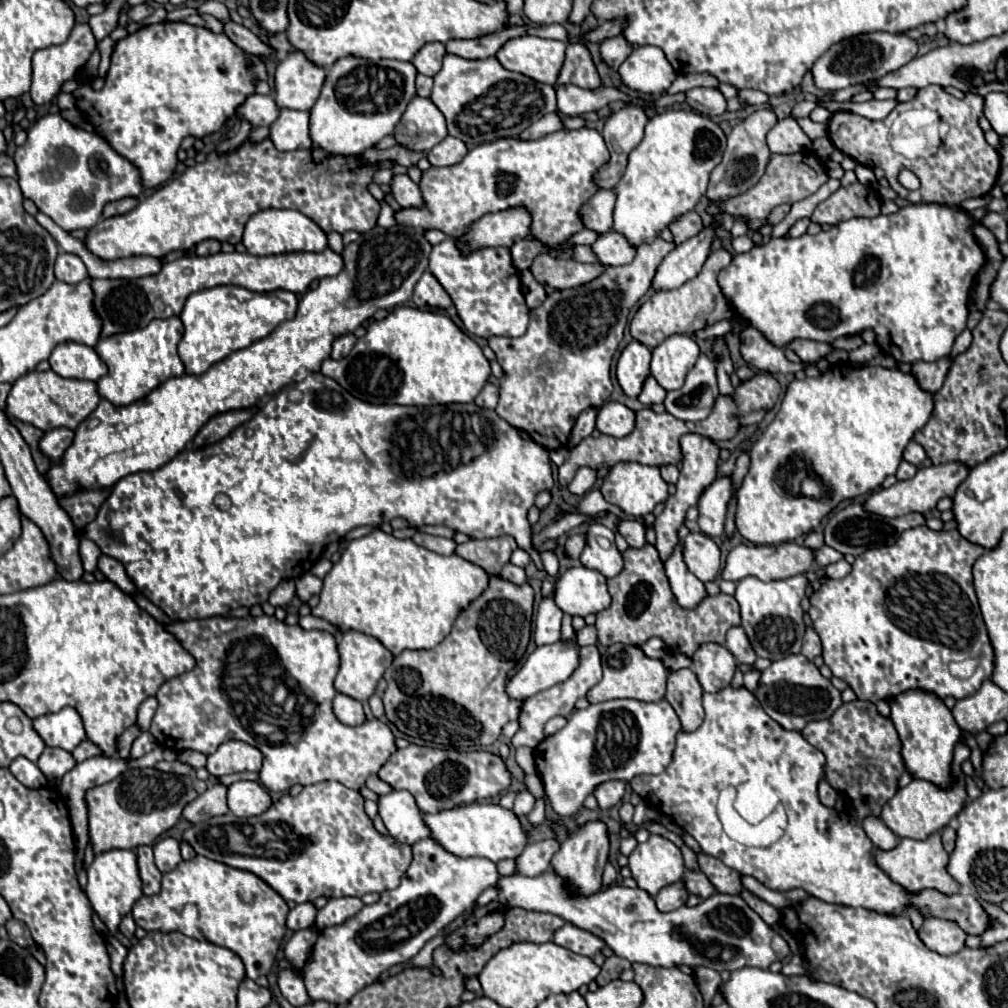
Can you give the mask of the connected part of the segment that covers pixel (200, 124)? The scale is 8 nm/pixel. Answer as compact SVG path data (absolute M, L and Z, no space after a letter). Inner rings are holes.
M161 22L161 24L151 24L145 28L139 28L133 34L127 34L127 38L119 40L115 44L113 56L111 56L111 68L105 76L105 86L101 90L91 90L91 86L79 86L73 94L77 98L77 108L97 126L97 134L101 134L121 156L125 156L127 160L131 160L139 170L141 170L141 182L147 190L153 190L161 184L165 184L171 178L173 172L173 156L179 150L179 144L185 136L195 136L195 138L203 138L209 136L213 132L217 132L227 118L231 118L235 114L235 108L239 108L239 104L243 104L243 100L247 100L247 96L255 94L255 86L259 80L267 80L267 66L265 60L259 60L259 56L251 56L247 52L243 52L239 46L235 46L225 34L215 34L203 26L191 26L185 22Z

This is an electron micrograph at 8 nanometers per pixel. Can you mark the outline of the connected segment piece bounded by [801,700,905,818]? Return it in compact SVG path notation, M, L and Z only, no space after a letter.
M855 700L855 702L843 704L827 720L807 724L801 734L805 736L805 740L809 744L813 744L817 750L821 750L825 754L825 760L827 760L827 764L825 764L827 782L837 792L845 792L851 798L853 812L857 814L857 818L865 818L869 814L879 816L883 804L887 804L887 800L891 796L895 796L895 792L897 792L897 778L905 772L905 766L903 766L903 760L901 760L901 742L899 742L899 736L897 736L897 730L893 726L893 722L889 718L879 716L871 702Z

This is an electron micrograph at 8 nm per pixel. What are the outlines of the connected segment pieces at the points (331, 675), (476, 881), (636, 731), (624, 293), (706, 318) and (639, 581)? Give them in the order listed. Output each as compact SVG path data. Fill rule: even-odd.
M213 616L213 618L205 618L205 620L187 620L187 622L173 622L167 626L167 630L171 634L177 636L177 640L183 644L185 650L189 650L195 658L195 668L191 672L185 672L181 676L175 676L171 680L167 680L159 692L157 692L157 700L159 700L159 706L157 706L157 712L153 716L153 722L151 722L151 728L149 732L155 736L155 740L165 746L165 748L175 748L175 750L197 750L201 754L213 754L223 742L227 740L243 740L255 748L259 748L263 752L263 770L259 772L259 780L261 784L271 790L271 792L283 792L283 790L289 790L291 786L295 784L317 784L317 782L323 782L323 780L335 780L335 782L341 782L343 786L347 788L353 788L353 790L359 790L367 776L369 774L375 774L379 772L379 768L389 760L389 756L397 750L395 748L395 738L393 738L393 732L389 730L387 724L379 722L379 720L371 720L367 724L361 724L361 726L345 726L341 724L333 710L331 710L331 700L333 696L337 694L335 688L333 688L333 680L335 680L335 674L339 672L339 650L337 650L337 640L325 632L325 630L303 630L299 624L297 626L287 626L283 622L279 622L277 618L273 616L247 616L247 618L221 618L221 616ZM253 712L253 720L247 722L245 720L245 714L249 716Z
M425 838L411 846L413 860L395 890L387 890L375 904L341 926L325 928L313 948L313 958L303 968L305 986L313 1000L335 1004L349 1002L355 992L373 984L381 972L411 960L427 940L449 922L475 906L477 896L499 880L497 864L483 858L459 858L445 852L435 840Z
M607 700L601 704L589 704L585 710L575 710L567 726L553 736L545 738L535 748L535 766L541 776L547 800L551 808L567 818L579 812L585 798L595 792L595 788L607 780L629 782L639 774L659 774L663 772L675 748L675 736L681 730L679 718L667 700L659 702L641 702L641 700Z
M657 236L653 242L641 244L637 248L637 256L627 266L605 266L605 270L591 282L569 288L557 290L547 296L547 300L529 312L529 328L519 338L505 338L505 336L491 336L489 346L497 356L497 362L503 368L501 376L501 398L497 404L497 414L505 418L517 430L523 430L547 450L563 448L571 436L571 430L579 418L579 414L587 408L599 408L603 402L609 400L613 392L611 384L611 360L613 354L623 340L623 330L627 326L627 318L631 308L637 304L641 296L647 294L651 288L651 280L663 258L675 248L675 242L665 242Z
M725 248L713 250L703 264L703 270L693 278L687 280L683 286L675 290L657 290L633 316L631 320L631 336L645 344L647 348L659 346L667 336L671 334L695 334L697 330L705 328L707 324L719 322L719 320L731 320L731 306L727 304L727 298L723 296L723 290L719 288L717 274L731 264L731 252Z
M645 544L645 548L627 548L623 552L625 568L617 578L607 580L609 594L613 598L611 606L597 614L595 628L599 632L599 644L611 646L611 644L643 644L649 638L657 636L667 646L673 648L673 652L693 656L693 652L705 644L705 642L717 642L725 644L727 630L733 626L741 626L739 618L739 604L733 596L717 594L717 596L705 596L697 608L687 610L681 608L675 600L675 594L671 592L671 584L667 580L663 562L659 560L659 552L655 552L655 546Z

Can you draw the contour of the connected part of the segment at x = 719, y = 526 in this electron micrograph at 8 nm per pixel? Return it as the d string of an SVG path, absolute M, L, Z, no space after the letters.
M731 478L715 480L699 498L699 528L703 534L717 538L723 536L723 524L727 514L727 504L733 494Z

